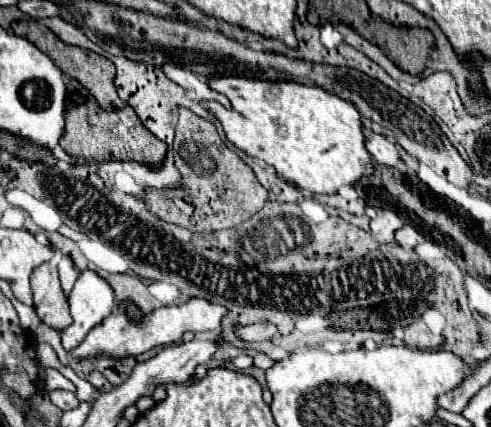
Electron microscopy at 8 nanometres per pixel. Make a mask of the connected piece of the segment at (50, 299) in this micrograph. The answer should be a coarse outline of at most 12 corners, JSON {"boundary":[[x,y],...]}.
{"boundary":[[48,262],[32,274],[34,310],[54,330],[70,326],[68,300]]}

